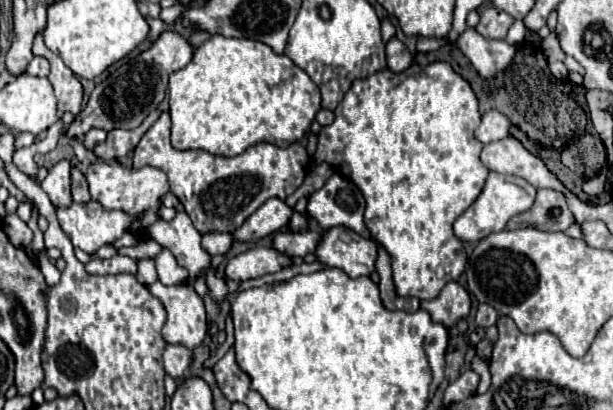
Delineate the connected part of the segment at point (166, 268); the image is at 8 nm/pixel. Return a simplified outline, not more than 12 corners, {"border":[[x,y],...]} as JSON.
{"border":[[170,250],[156,258],[158,280],[180,284],[190,280]]}

